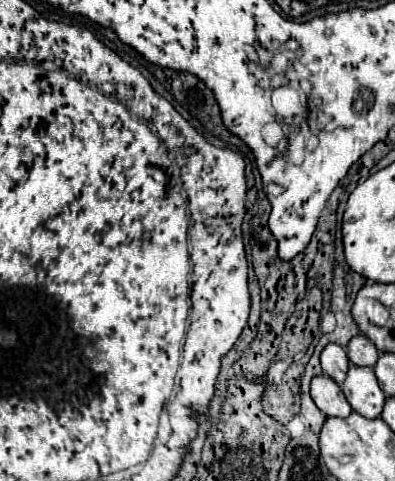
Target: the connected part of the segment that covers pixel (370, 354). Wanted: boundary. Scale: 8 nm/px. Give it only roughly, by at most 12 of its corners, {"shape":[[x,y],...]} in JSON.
{"shape":[[368,337],[348,343],[348,359],[356,367],[374,367],[378,351]]}

